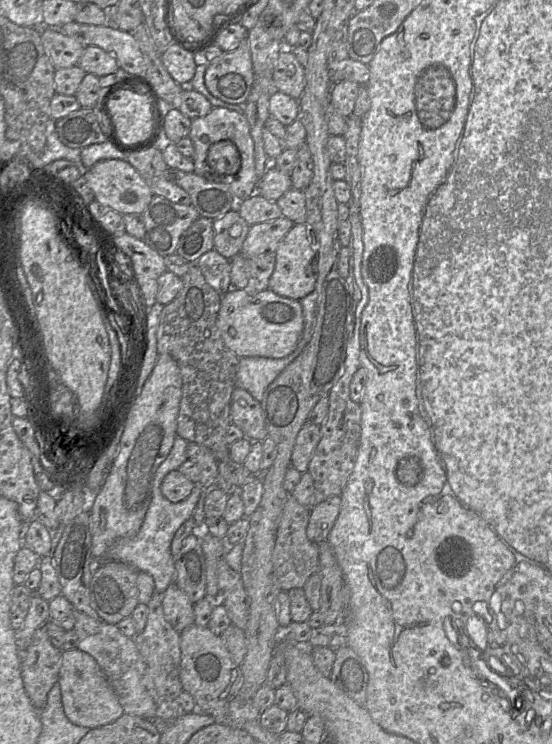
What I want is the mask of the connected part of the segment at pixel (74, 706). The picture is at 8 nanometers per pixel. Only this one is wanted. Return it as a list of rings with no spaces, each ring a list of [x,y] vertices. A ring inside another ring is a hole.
[[[80,649],[62,652],[58,684],[61,688],[64,713],[75,725],[97,728],[117,720],[124,714],[117,695],[96,660]]]

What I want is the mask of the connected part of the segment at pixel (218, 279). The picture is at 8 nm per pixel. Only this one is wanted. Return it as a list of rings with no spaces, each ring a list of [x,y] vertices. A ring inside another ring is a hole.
[[[215,249],[203,254],[196,265],[200,269],[208,284],[218,293],[225,294],[231,286],[230,260],[223,257]]]

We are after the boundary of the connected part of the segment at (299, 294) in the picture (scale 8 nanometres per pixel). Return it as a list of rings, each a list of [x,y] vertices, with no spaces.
[[[306,223],[294,224],[275,252],[275,268],[269,279],[269,290],[279,296],[299,301],[315,289],[318,277],[318,251],[317,244],[313,248],[313,242],[311,226]]]

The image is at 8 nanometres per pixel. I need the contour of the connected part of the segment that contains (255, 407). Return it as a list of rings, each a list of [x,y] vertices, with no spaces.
[[[235,387],[230,400],[230,422],[240,428],[245,437],[251,441],[263,442],[268,437],[264,412],[259,401],[246,390]]]

